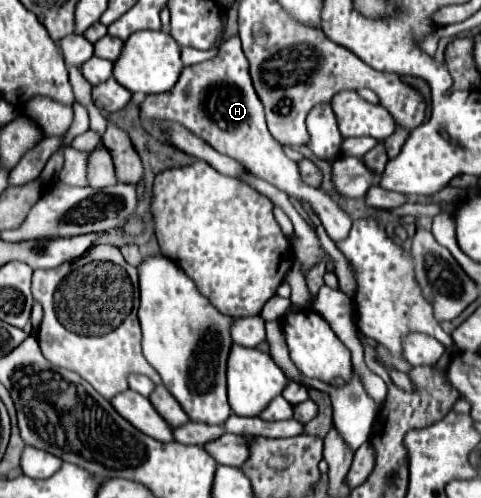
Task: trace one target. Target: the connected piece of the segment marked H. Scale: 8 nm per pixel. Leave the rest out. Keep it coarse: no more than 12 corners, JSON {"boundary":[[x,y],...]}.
{"boundary":[[238,36],[146,96],[250,174],[308,200],[336,244],[352,220],[270,136]]}

